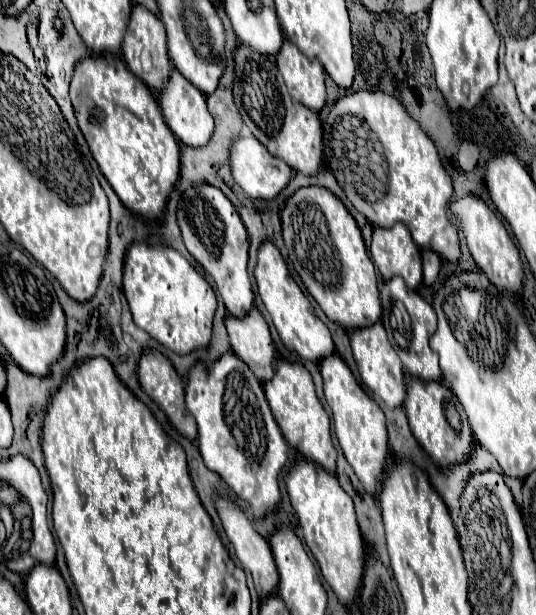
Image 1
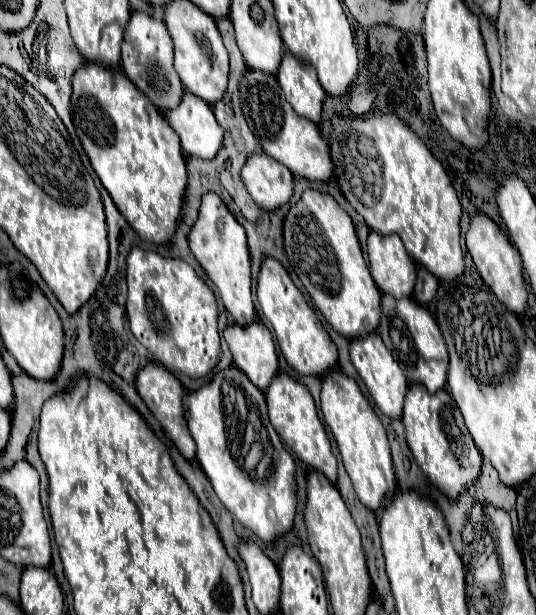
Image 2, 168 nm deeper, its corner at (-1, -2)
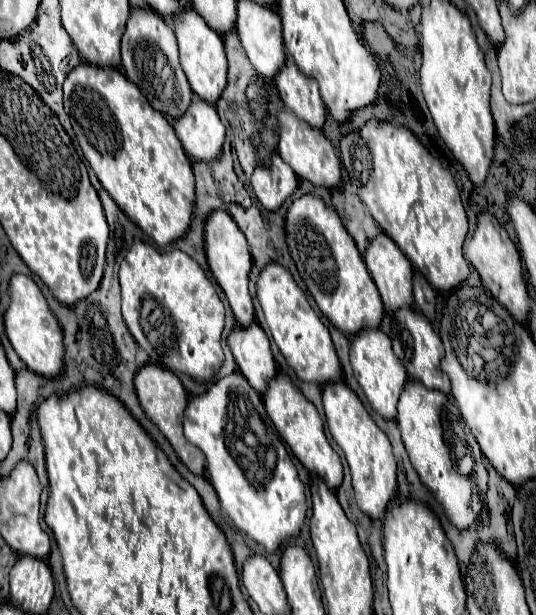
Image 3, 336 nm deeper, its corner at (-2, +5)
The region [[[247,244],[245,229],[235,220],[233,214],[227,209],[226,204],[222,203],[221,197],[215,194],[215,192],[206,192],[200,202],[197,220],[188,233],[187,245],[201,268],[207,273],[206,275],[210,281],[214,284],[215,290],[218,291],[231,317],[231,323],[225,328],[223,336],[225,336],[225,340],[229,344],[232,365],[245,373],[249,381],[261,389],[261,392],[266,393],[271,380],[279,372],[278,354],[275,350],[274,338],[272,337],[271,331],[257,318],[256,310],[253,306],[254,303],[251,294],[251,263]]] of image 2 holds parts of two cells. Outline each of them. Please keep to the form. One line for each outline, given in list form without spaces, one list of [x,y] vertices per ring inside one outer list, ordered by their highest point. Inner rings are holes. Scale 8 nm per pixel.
[[[206,192],[200,202],[197,220],[188,233],[187,245],[214,284],[231,322],[243,327],[257,319],[251,294],[251,263],[247,244],[245,229],[222,203],[221,197],[215,192]]]
[[[257,318],[246,327],[231,322],[223,336],[229,344],[232,365],[266,393],[271,380],[279,372],[278,354],[271,331]]]

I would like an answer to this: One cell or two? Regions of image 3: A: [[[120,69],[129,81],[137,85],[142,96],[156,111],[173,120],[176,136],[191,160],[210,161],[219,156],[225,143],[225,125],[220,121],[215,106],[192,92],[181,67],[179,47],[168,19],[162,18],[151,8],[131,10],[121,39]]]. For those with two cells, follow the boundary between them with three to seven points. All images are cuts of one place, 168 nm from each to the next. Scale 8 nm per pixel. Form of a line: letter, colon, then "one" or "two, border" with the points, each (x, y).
A: two, border (195, 94), (182, 114), (173, 120)

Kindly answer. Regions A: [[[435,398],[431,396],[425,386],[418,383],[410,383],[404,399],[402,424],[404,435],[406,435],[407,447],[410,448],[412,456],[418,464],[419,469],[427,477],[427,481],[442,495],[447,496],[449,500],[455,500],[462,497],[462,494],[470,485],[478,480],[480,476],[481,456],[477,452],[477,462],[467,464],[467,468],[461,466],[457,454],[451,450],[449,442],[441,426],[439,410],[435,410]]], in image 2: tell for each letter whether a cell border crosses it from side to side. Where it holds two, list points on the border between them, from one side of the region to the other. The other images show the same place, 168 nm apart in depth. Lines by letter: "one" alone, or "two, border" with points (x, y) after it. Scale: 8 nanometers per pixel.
A: one

